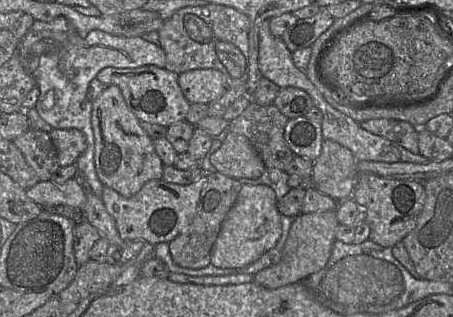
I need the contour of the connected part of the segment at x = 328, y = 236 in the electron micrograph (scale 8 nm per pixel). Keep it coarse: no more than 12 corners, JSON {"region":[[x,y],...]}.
{"region":[[335,211],[294,217],[280,261],[253,282],[277,289],[324,268]]}

